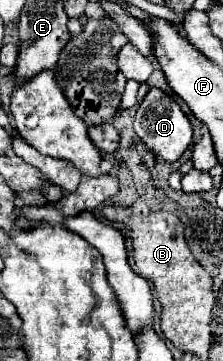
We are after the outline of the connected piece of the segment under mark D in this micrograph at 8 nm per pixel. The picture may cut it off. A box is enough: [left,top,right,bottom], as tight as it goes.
[133,88,193,162]

